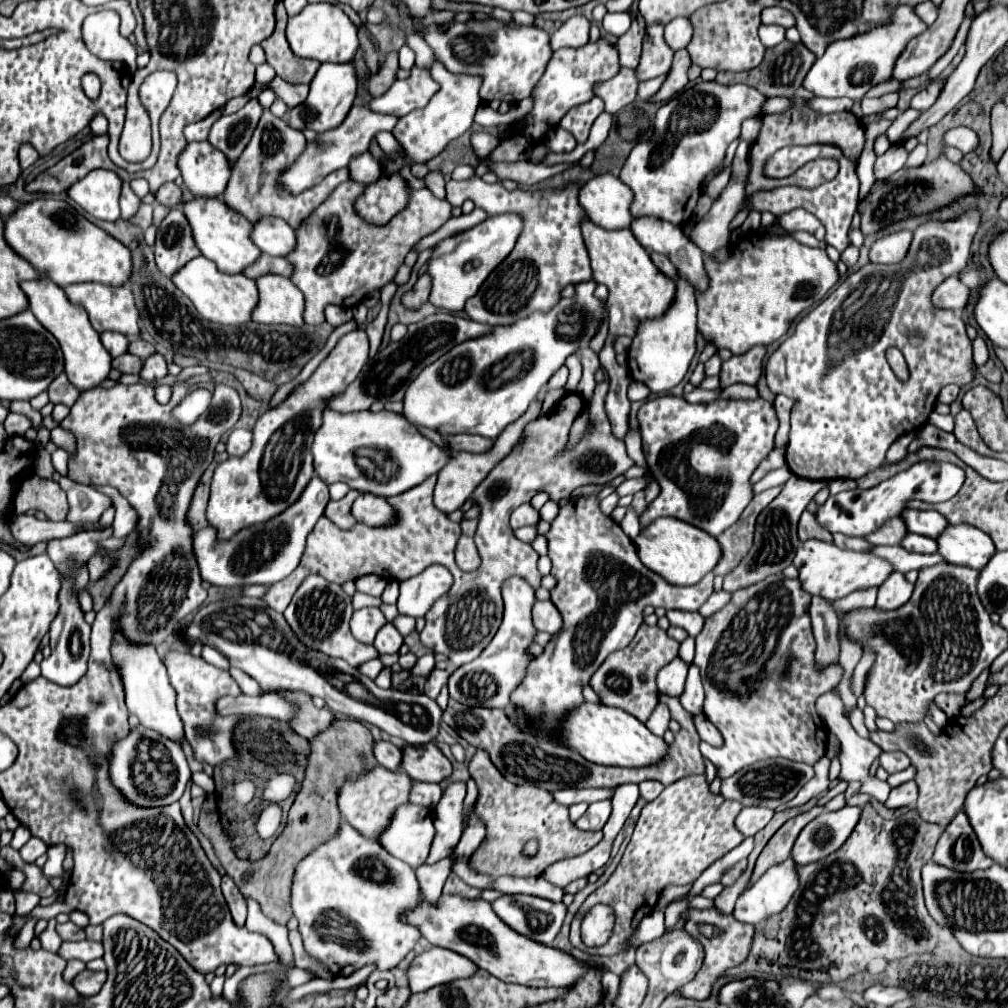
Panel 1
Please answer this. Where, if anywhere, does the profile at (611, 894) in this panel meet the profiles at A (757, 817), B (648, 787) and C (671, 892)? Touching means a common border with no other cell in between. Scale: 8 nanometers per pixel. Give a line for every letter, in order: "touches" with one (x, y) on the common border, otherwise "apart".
A: touches (735, 826)
B: touches (657, 796)
C: touches (667, 886)

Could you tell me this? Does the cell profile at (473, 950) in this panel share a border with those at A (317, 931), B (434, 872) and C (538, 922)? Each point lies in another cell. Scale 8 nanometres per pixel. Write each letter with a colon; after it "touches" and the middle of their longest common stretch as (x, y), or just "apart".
A: touches (408, 923)
B: touches (431, 902)
C: touches (516, 930)

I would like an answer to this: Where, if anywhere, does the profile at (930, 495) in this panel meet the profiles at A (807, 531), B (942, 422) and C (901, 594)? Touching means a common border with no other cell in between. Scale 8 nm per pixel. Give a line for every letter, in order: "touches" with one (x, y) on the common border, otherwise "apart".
A: touches (822, 525)
B: apart
C: apart

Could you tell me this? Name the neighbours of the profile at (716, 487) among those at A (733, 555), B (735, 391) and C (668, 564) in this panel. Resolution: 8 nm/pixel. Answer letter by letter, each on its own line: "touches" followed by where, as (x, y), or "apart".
A: touches (738, 517)
B: touches (738, 399)
C: touches (684, 522)

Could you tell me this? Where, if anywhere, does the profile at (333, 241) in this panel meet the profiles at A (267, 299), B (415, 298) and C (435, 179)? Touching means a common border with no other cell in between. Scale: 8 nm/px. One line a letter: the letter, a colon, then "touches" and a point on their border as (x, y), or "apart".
A: touches (302, 294)
B: apart
C: touches (434, 194)

